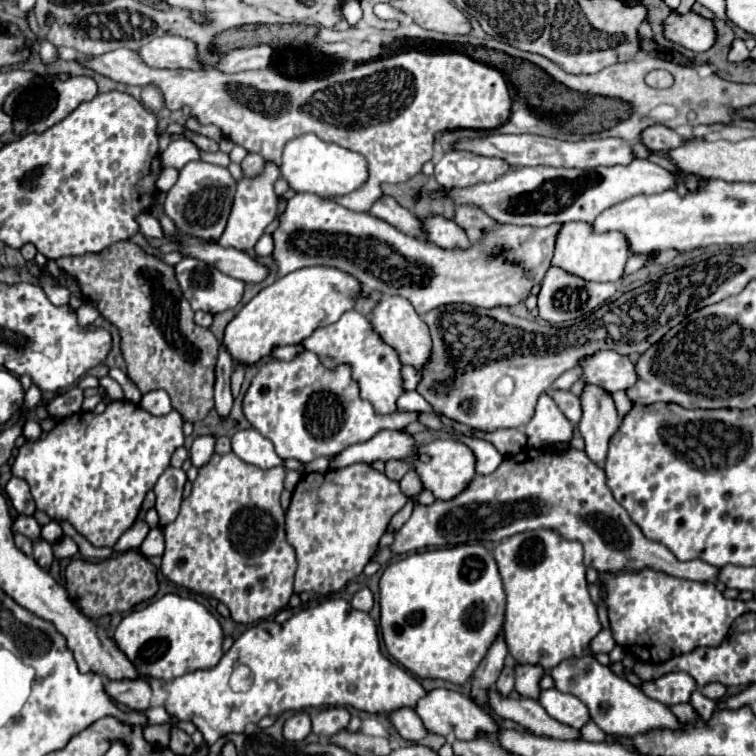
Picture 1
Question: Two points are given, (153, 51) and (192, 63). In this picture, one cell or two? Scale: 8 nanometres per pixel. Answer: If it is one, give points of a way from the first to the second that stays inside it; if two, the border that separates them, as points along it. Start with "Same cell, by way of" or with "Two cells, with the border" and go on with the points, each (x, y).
Same cell, by way of (173, 57)

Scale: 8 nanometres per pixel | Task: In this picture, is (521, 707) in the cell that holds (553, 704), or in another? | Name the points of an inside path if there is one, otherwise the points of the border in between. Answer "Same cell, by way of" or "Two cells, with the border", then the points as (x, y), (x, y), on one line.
Two cells, with the border (538, 699), (544, 710), (554, 720), (557, 720), (564, 726), (580, 731)

